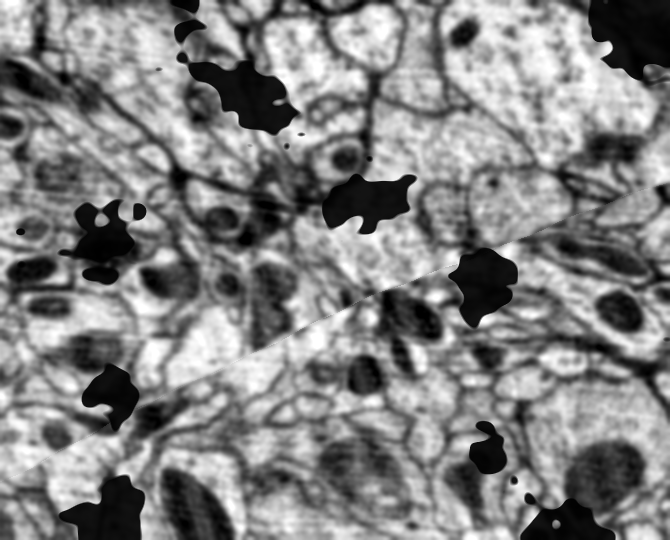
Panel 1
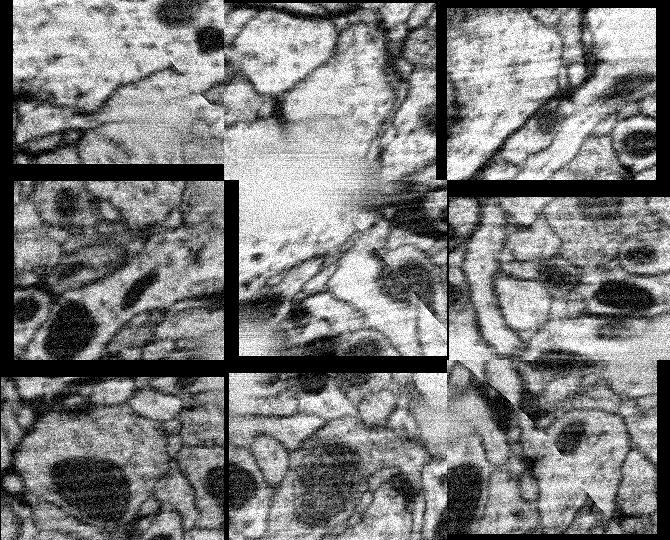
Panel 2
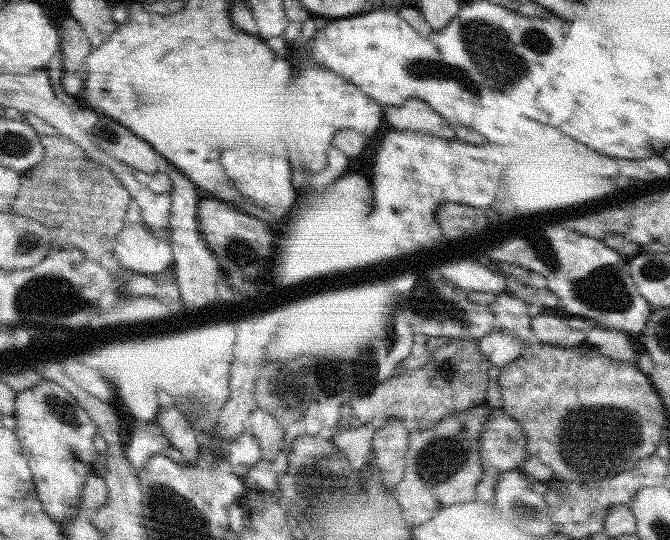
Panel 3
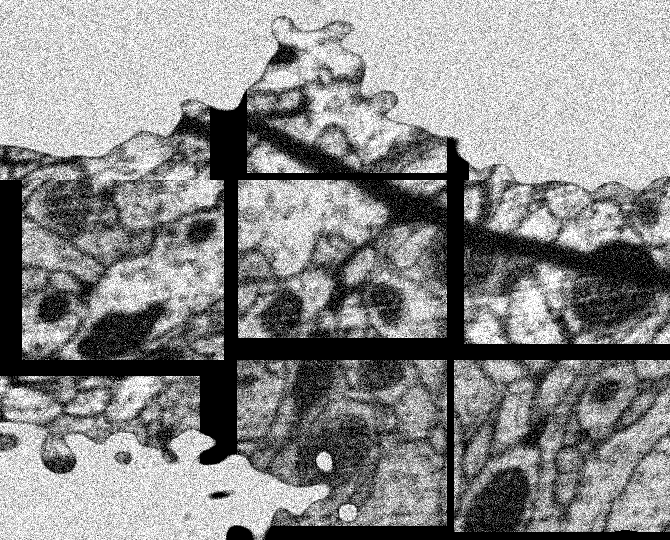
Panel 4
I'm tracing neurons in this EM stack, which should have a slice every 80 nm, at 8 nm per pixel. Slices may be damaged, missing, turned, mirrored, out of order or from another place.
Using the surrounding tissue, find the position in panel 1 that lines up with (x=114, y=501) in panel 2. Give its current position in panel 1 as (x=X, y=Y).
(x=580, y=494)

